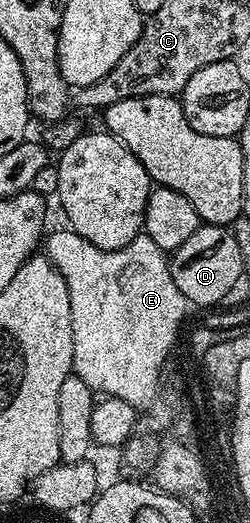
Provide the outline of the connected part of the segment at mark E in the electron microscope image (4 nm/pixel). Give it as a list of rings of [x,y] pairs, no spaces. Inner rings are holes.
[[[70,228],[46,235],[45,254],[61,272],[69,288],[69,308],[73,316],[73,372],[89,388],[109,398],[120,398],[136,408],[151,405],[161,389],[161,375],[168,365],[179,325],[189,311],[189,303],[181,296],[181,288],[173,284],[168,255],[149,236],[140,232],[125,248],[102,250],[89,240],[77,236]]]

